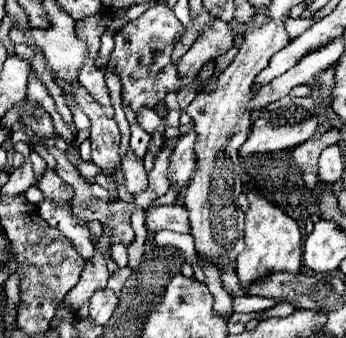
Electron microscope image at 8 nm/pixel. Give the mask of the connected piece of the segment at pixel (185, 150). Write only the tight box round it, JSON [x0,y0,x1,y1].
[169,132,197,192]

